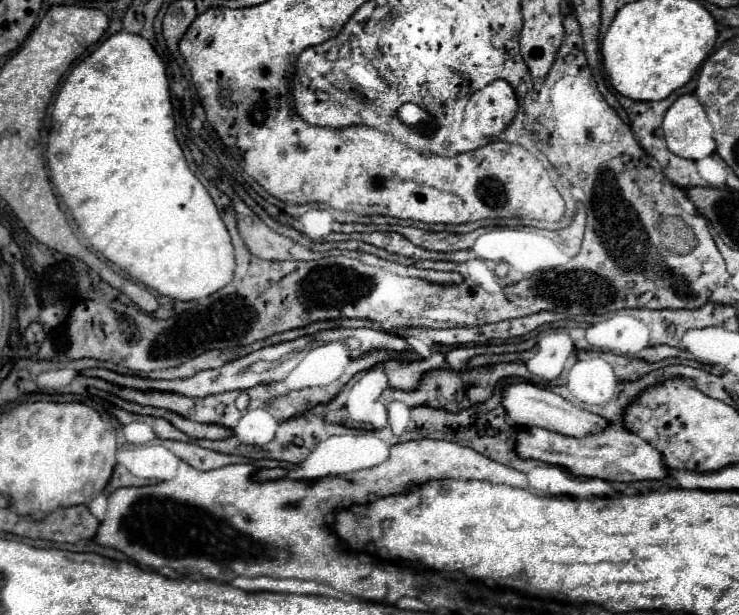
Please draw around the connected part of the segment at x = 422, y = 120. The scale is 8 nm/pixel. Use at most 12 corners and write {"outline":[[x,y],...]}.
{"outline":[[411,102],[399,108],[397,116],[405,126],[431,136],[431,114]]}

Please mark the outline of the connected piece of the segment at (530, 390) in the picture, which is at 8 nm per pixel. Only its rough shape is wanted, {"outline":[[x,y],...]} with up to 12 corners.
{"outline":[[513,384],[503,408],[517,426],[583,438],[609,422],[535,384]]}

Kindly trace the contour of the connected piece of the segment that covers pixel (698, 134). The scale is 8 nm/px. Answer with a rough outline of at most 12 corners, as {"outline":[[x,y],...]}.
{"outline":[[695,94],[671,104],[669,150],[701,160],[715,152],[713,126]]}

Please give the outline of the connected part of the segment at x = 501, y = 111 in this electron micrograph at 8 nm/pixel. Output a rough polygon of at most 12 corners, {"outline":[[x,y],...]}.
{"outline":[[509,82],[477,90],[461,132],[469,140],[501,134],[517,112]]}

